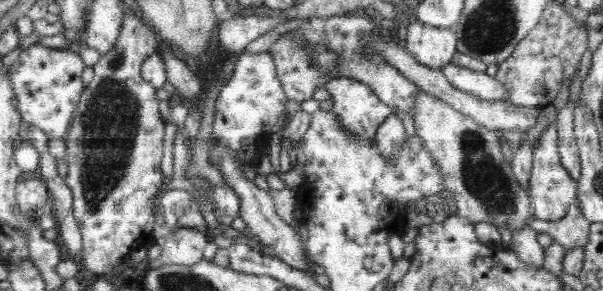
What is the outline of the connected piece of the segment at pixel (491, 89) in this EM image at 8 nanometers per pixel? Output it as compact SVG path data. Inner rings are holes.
M450 63L441 69L448 82L462 91L477 95L486 101L502 101L506 98L506 88L488 73L457 67Z

